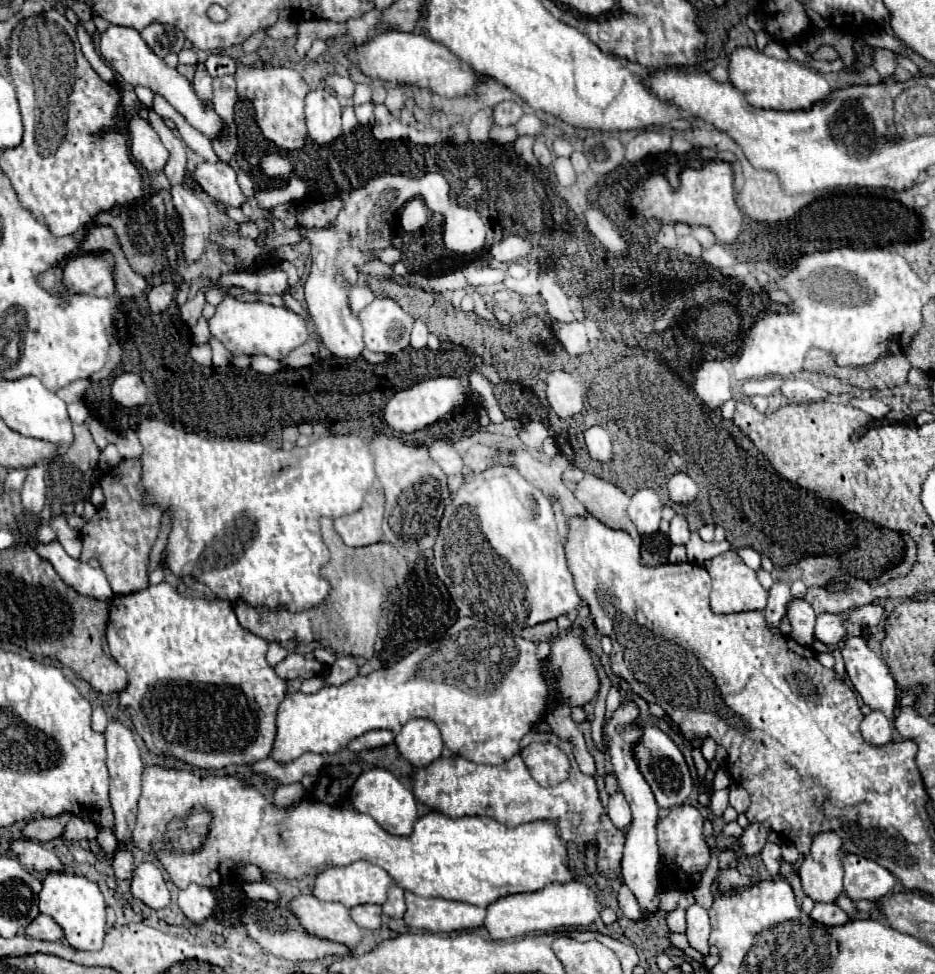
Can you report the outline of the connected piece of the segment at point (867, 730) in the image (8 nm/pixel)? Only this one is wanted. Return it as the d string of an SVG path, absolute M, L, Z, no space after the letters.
M873 711L861 723L861 737L865 739L865 743L881 747L893 739L893 727L881 711Z

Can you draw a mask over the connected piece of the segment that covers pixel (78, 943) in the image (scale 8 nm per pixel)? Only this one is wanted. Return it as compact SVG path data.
M49 873L43 879L43 889L39 893L39 911L51 915L63 927L69 945L81 951L97 951L103 947L105 899L91 879L73 873Z

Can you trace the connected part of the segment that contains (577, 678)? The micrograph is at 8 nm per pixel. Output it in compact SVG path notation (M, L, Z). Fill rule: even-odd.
M573 627L567 635L561 635L553 641L551 645L551 665L553 671L559 673L557 681L559 681L559 699L563 703L567 703L569 707L583 707L587 705L599 689L599 679L597 679L597 671L593 667L591 661L591 653L583 647L583 633L579 627Z

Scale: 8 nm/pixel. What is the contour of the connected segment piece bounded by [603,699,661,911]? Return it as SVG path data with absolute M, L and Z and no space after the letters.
M623 699L617 711L611 715L611 719L603 725L603 743L607 753L611 755L611 763L619 781L619 791L625 795L627 803L631 805L633 811L633 823L627 831L627 843L625 843L625 853L623 853L623 883L635 893L639 905L643 911L657 911L659 905L659 847L657 847L657 835L655 835L655 825L657 825L657 813L659 807L655 803L651 787L645 783L645 777L641 775L637 767L637 759L633 755L635 745L641 739L641 723L639 723L639 705L631 699Z

